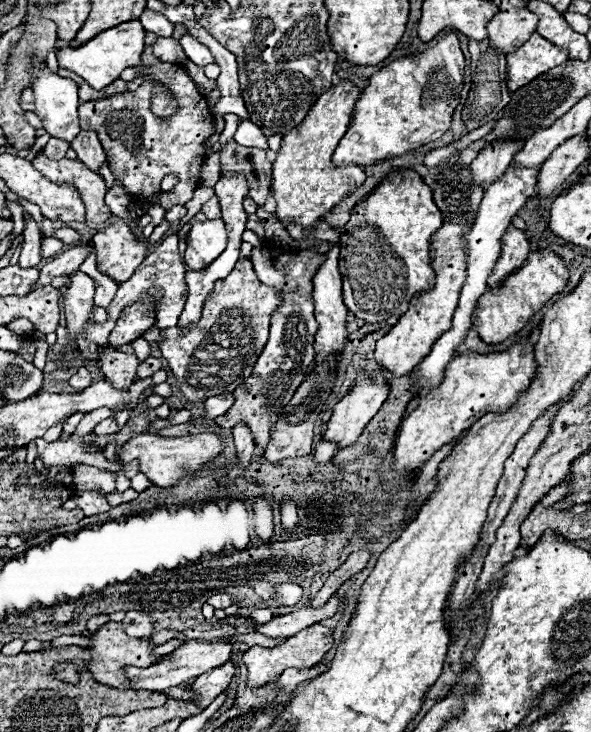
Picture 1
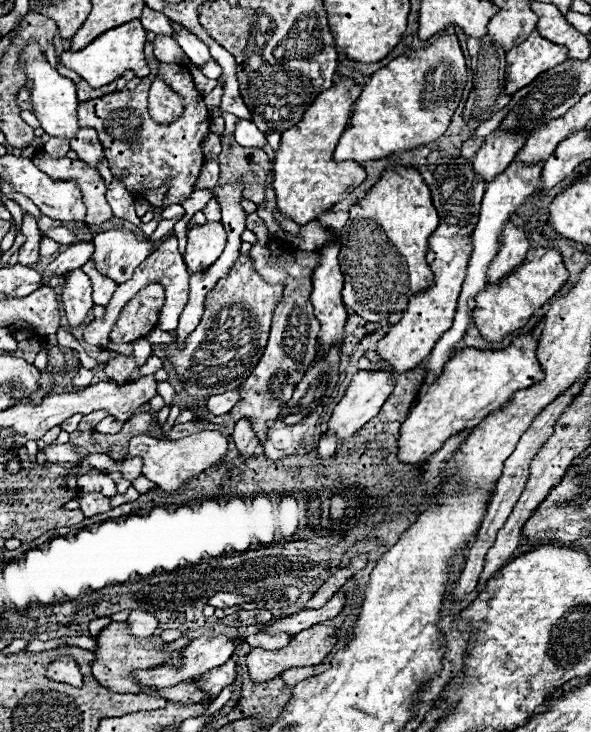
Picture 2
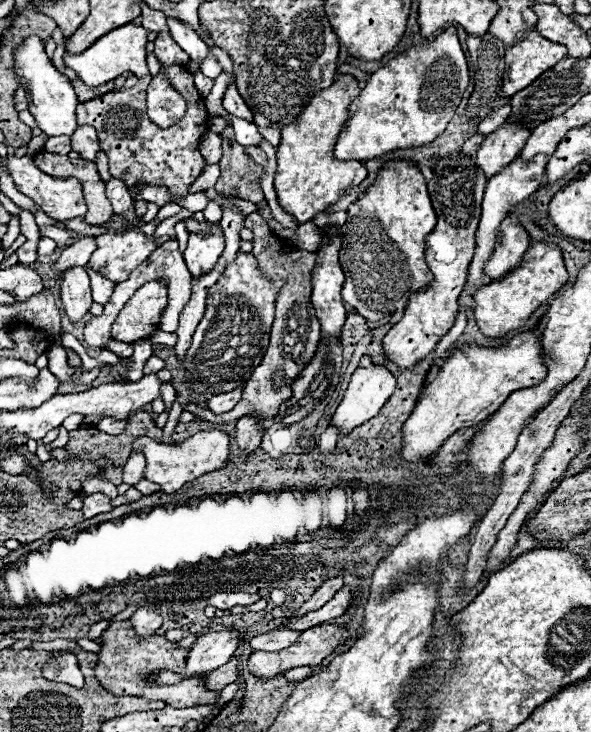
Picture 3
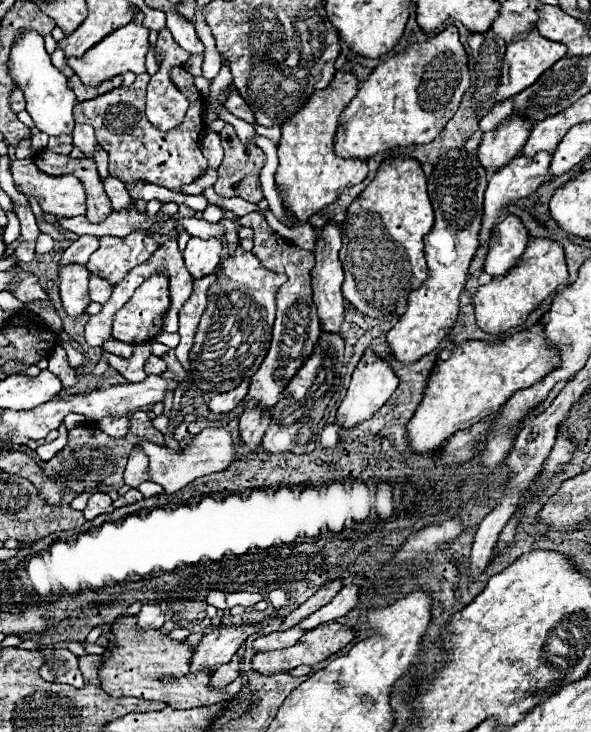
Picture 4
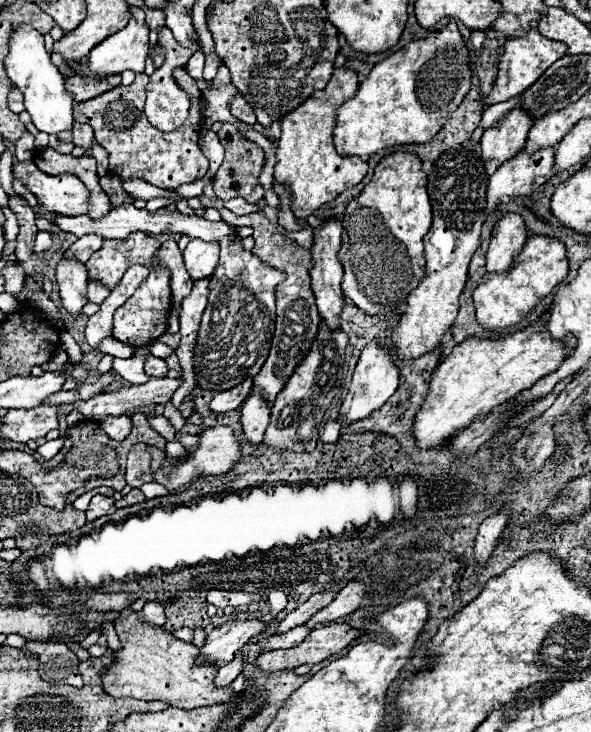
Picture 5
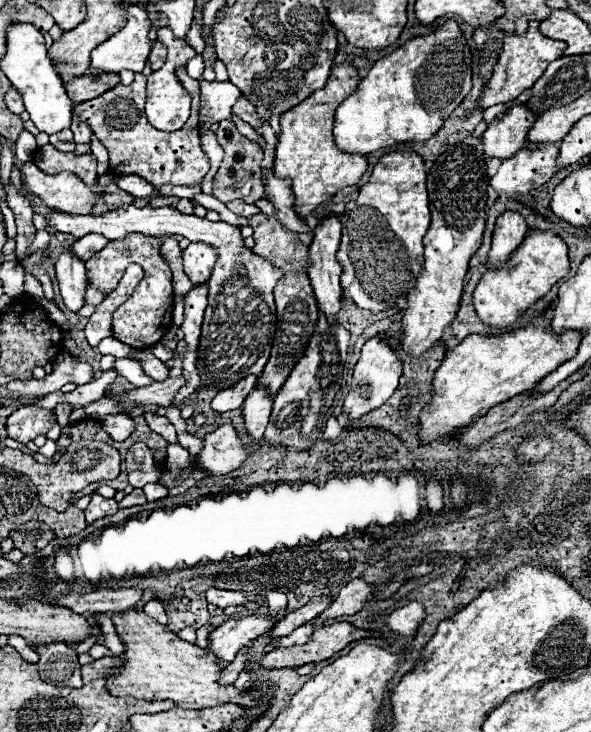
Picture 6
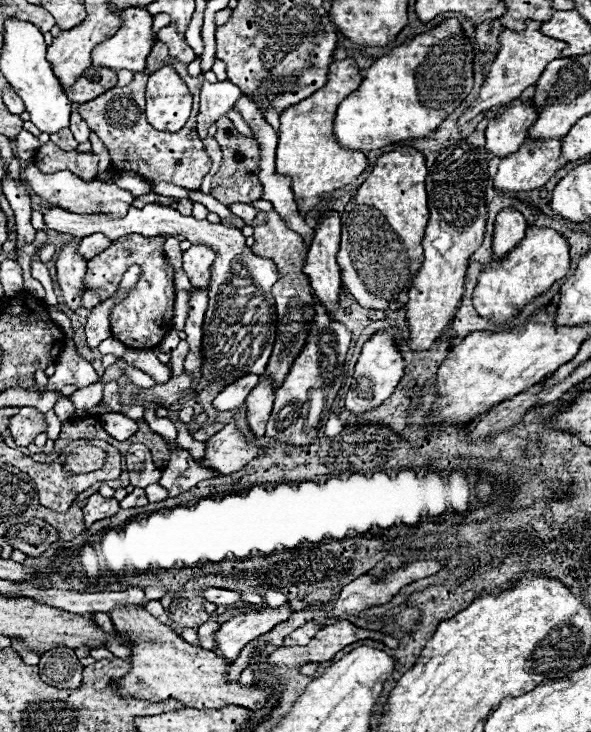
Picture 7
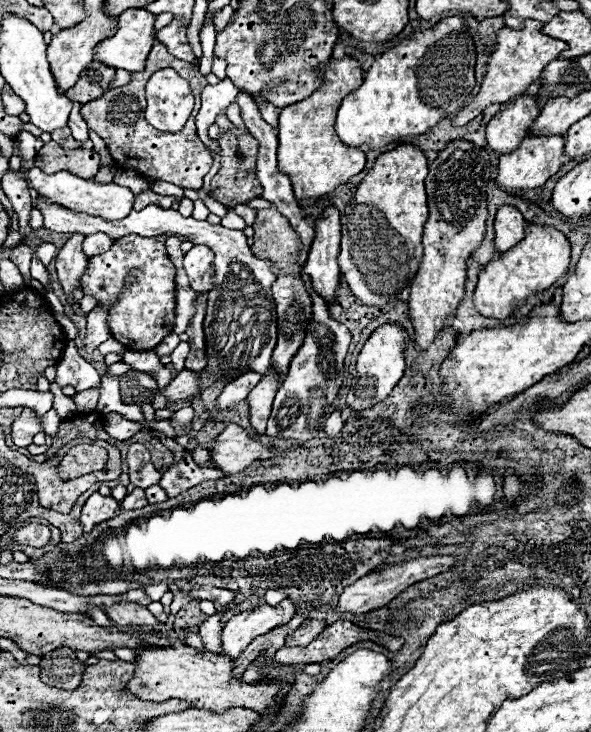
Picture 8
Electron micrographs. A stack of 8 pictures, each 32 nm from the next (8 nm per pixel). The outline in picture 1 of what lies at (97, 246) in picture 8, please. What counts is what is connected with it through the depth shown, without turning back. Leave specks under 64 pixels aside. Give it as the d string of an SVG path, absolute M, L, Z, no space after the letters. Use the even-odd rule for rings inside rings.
M78 244L78 246L72 246L68 248L66 252L58 254L52 262L48 262L42 270L40 270L40 280L36 282L36 288L42 288L42 286L48 286L52 282L52 278L56 276L66 276L66 274L72 274L80 268L80 264L88 258L92 246L90 244Z

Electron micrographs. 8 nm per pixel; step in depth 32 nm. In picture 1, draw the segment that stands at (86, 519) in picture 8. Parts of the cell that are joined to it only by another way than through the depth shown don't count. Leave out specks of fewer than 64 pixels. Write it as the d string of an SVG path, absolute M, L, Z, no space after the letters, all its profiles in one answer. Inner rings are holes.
M76 492L76 496L72 498L78 508L86 514L86 516L94 516L94 514L102 514L102 512L108 512L112 506L108 504L106 496L100 494L100 492Z

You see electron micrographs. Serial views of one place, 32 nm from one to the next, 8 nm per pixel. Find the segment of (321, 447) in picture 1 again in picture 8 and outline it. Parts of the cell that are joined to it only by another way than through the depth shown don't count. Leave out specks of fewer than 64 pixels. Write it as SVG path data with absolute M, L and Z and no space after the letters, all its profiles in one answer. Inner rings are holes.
M336 408L328 418L326 418L326 424L324 424L324 432L326 434L330 434L330 436L334 436L334 434L338 434L340 430L342 430L342 426L344 426L344 420L342 420L342 416L340 416L340 408Z

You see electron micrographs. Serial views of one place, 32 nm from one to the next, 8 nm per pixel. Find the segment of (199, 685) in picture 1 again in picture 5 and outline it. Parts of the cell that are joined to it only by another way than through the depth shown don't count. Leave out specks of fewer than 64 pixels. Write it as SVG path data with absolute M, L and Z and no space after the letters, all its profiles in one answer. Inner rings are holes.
M242 648L242 654L238 652L236 658L230 664L226 664L226 666L222 666L218 670L218 674L216 674L216 686L230 686L234 682L234 678L242 670L242 660L244 660L244 648Z

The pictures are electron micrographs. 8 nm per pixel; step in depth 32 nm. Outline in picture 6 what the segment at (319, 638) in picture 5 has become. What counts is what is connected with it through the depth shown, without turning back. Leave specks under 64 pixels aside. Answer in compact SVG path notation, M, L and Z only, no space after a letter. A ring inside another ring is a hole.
M336 622L330 626L320 626L304 646L276 648L262 658L264 668L298 668L304 664L318 664L332 658L336 652L346 648L350 642L362 638L380 638L380 632L368 632L354 628L350 622Z

